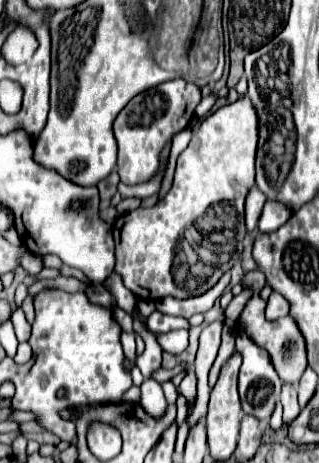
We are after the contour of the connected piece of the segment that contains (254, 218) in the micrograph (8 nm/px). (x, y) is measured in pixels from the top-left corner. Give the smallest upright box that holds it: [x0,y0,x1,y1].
[246,188,266,232]

